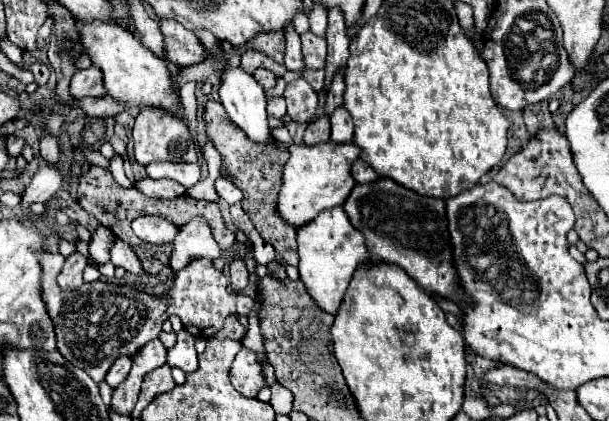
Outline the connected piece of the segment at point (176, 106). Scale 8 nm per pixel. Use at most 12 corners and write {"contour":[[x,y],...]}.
{"contour":[[77,22],[107,94],[181,118],[167,64],[117,24]]}

